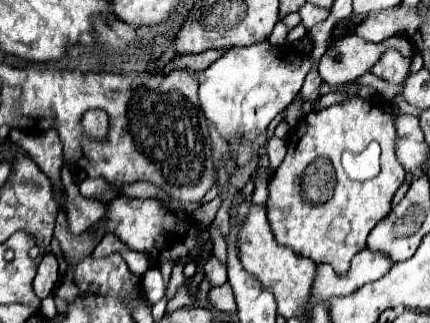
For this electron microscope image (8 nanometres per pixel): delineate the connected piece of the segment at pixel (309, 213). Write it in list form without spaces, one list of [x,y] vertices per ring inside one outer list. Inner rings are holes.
[[[350,97],[326,109],[310,111],[298,123],[292,139],[288,139],[288,153],[282,165],[272,173],[268,185],[268,223],[272,227],[274,239],[280,245],[290,247],[296,255],[308,257],[318,265],[328,263],[334,269],[350,267],[352,257],[366,247],[370,231],[390,213],[392,197],[404,183],[406,171],[396,159],[394,117],[396,115],[382,111],[382,107],[368,99]],[[368,141],[380,143],[382,169],[374,179],[358,183],[344,173],[340,155],[346,149],[362,149],[368,145]],[[312,159],[332,159],[332,167],[336,167],[336,187],[332,191],[332,199],[328,199],[328,203],[320,203],[320,207],[312,207],[312,203],[304,203],[304,199],[300,199],[300,175],[304,175],[304,167],[308,167]]]

